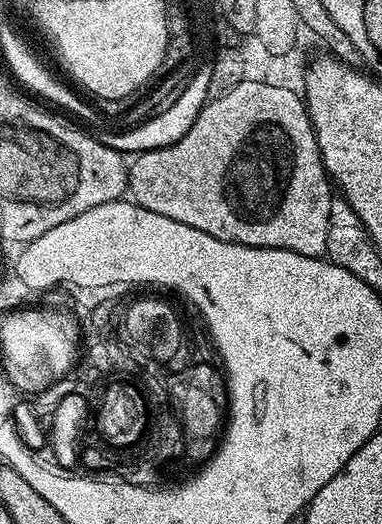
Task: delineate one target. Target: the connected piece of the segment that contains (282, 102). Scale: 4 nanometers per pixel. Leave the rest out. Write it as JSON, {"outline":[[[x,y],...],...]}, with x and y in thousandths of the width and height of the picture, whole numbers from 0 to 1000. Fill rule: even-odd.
{"outline":[[[641,149],[613,170],[597,172],[584,185],[547,193],[524,210],[513,233],[503,233],[503,248],[482,256],[461,271],[427,282],[401,282],[385,290],[359,292],[338,307],[330,332],[338,380],[377,393],[377,401],[398,401],[398,408],[429,408],[429,416],[450,416],[450,424],[482,424],[482,431],[505,431],[513,439],[534,439],[534,447],[555,447],[555,454],[576,454],[599,466],[636,466],[662,473],[730,473],[764,477],[798,489],[853,489],[859,469],[859,408],[869,401],[877,376],[869,366],[869,345],[843,313],[843,296],[832,284],[832,265],[812,231],[812,214],[801,206],[798,189],[780,183],[759,168],[738,160],[694,160],[686,153]]]}

